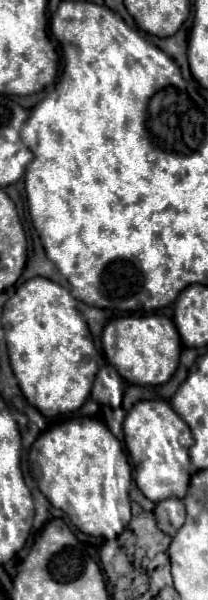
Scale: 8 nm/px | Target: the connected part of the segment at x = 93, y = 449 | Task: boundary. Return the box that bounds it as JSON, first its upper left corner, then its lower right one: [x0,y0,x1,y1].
[29,416,132,540]

